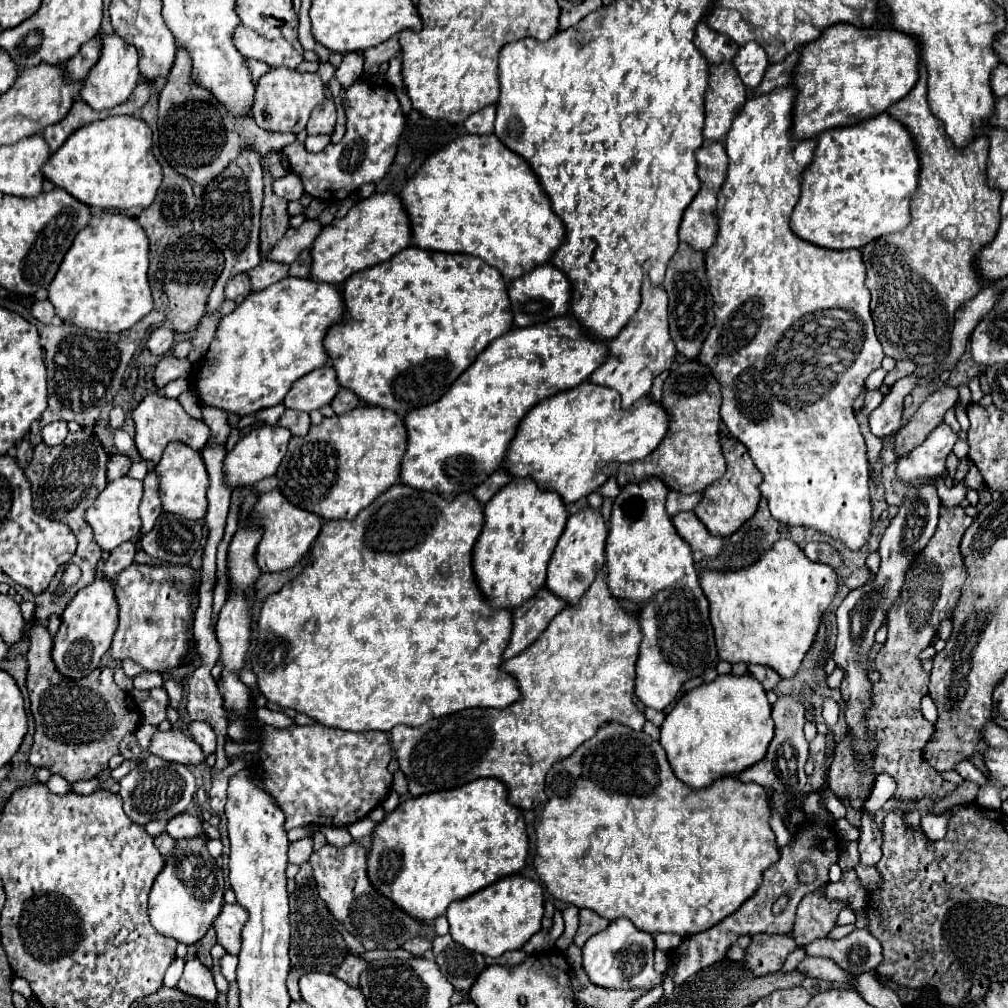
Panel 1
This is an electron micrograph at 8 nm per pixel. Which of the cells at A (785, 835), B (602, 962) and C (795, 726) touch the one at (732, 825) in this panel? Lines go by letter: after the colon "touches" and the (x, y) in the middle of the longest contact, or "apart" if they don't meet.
A: touches (772, 828)
B: touches (633, 924)
C: touches (749, 783)

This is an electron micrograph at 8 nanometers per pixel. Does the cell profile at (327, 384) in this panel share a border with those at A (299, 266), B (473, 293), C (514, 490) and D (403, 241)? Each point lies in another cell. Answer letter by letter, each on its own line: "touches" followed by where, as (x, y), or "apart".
A: apart
B: touches (335, 374)
C: apart
D: apart

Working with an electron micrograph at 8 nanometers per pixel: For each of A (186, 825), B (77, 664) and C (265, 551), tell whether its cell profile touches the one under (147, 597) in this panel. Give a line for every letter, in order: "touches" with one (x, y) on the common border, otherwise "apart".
A: apart
B: touches (118, 614)
C: apart

